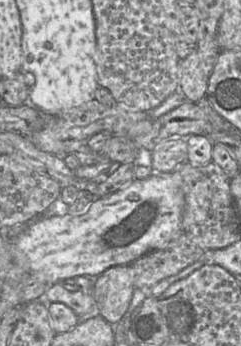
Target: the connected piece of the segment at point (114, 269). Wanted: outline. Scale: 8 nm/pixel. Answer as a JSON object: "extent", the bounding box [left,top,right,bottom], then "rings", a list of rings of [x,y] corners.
{"extent":[95,264,134,324],"rings":[[[132,264],[112,266],[95,278],[97,309],[110,324],[116,324],[127,311],[134,291]]]}

